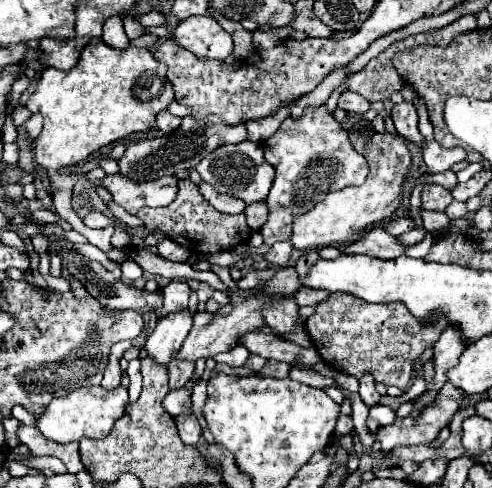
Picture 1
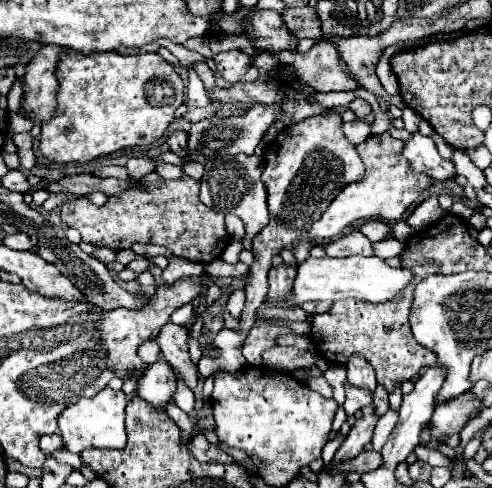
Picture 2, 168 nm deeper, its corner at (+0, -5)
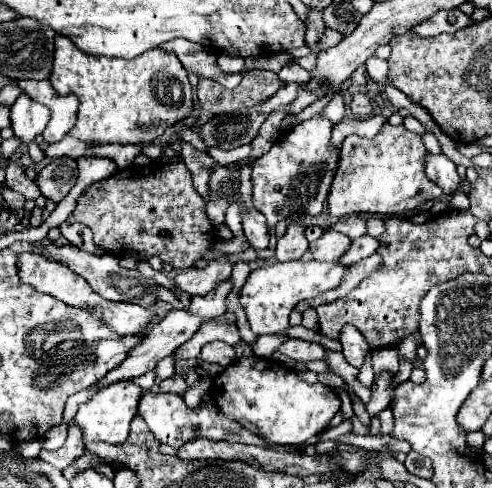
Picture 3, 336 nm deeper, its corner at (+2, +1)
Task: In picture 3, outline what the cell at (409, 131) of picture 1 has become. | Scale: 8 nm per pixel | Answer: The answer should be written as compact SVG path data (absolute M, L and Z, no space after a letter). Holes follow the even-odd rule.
M426 151L424 165L426 165L426 177L430 177L430 181L442 185L444 193L452 193L456 189L456 185L460 183L456 165L444 153L434 155L434 153Z

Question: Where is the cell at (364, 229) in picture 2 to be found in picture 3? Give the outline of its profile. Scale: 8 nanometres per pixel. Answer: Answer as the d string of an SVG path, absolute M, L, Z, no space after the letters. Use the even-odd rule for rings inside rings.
M344 217L336 225L332 225L332 229L348 235L350 239L356 239L360 235L366 235L366 231L368 231L364 217Z

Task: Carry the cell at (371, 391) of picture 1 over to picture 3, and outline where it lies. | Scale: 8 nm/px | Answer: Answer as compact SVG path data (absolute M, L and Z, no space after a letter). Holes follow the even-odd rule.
M346 325L340 333L340 343L342 343L342 353L346 357L346 361L360 369L366 361L366 353L370 351L366 339L362 337L362 333L358 333L358 329L354 329L352 325Z

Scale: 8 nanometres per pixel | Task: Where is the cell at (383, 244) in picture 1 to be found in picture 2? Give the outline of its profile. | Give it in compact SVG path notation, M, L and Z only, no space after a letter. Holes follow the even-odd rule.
M352 231L336 241L330 241L324 245L324 251L328 257L350 257L350 255L372 255L372 243L360 233L360 231Z

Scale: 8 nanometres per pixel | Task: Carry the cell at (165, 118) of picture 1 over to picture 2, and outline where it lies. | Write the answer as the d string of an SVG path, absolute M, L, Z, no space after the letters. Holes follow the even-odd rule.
M174 131L174 133L168 137L170 149L172 149L176 155L180 155L180 157L186 155L186 143L188 143L188 133L186 133L186 131Z

